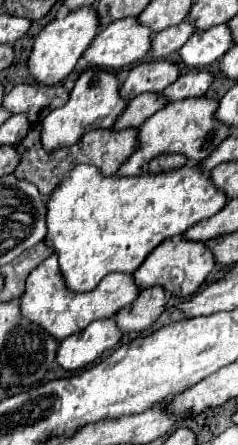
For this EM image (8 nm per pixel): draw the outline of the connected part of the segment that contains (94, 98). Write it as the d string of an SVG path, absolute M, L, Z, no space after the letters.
M88 68L86 72L80 74L76 80L70 100L62 106L52 110L44 120L42 120L42 132L40 132L40 142L44 150L60 150L64 146L76 144L82 134L88 130L98 130L98 128L110 128L118 114L126 108L128 100L120 98L118 94L118 80L114 74L98 68Z

